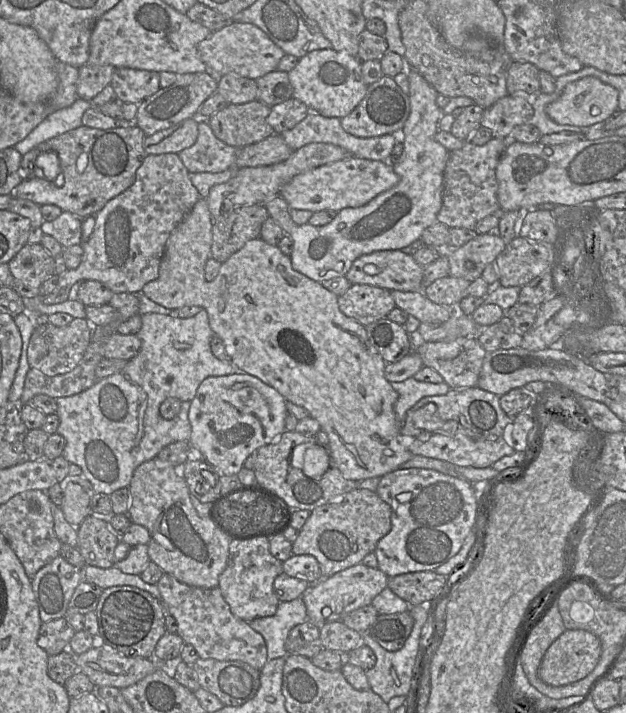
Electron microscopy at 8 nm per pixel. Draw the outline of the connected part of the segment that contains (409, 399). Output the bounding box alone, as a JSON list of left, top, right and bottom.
[391,377,450,425]

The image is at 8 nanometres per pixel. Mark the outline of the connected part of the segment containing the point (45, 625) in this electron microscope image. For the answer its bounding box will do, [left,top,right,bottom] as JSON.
[37,617,76,655]

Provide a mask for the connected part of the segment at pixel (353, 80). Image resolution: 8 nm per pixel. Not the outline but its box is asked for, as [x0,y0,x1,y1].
[288,48,368,118]

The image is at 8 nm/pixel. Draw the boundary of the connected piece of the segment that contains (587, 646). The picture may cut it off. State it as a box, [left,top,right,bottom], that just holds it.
[538,629,602,686]

